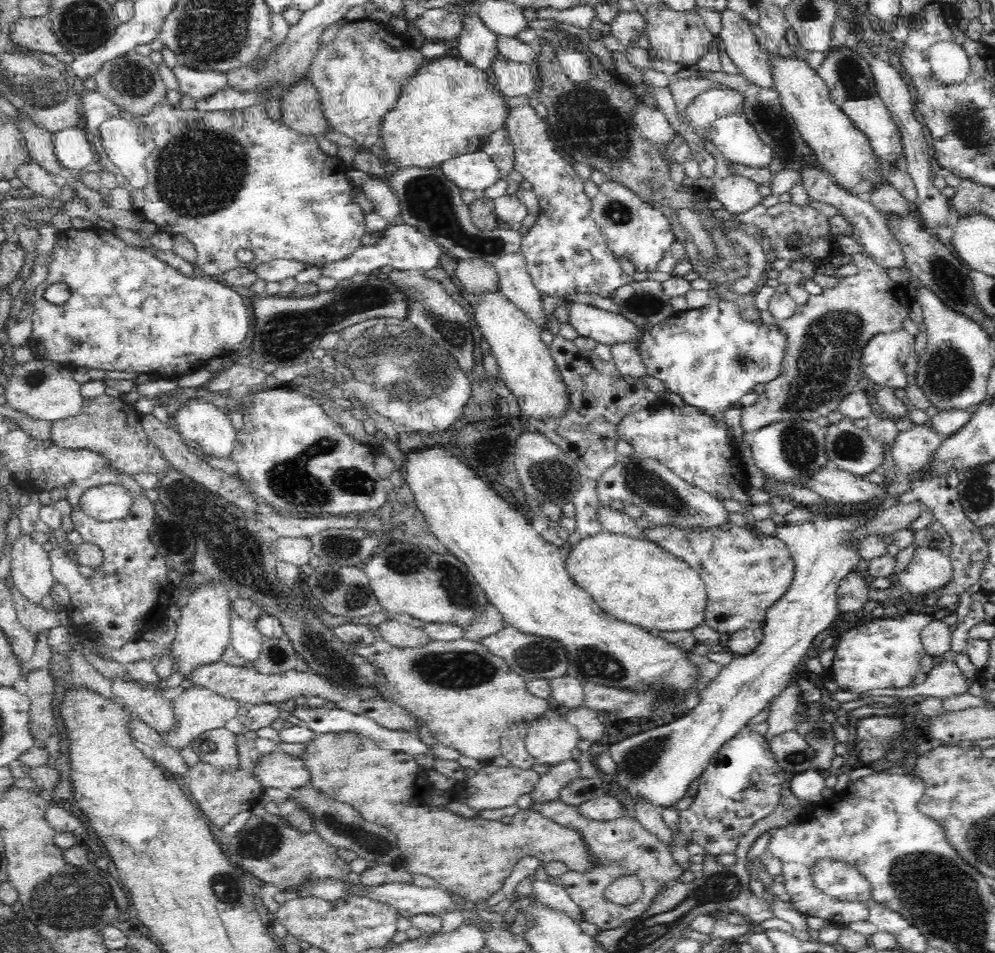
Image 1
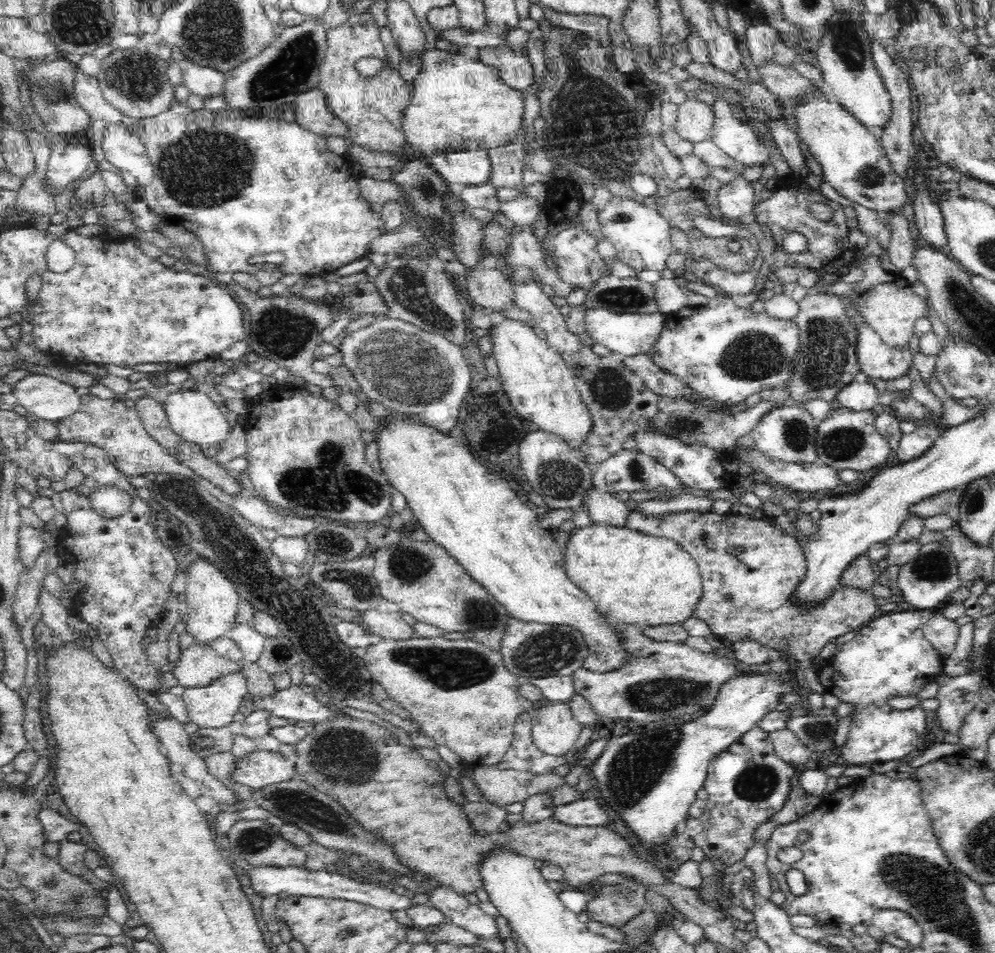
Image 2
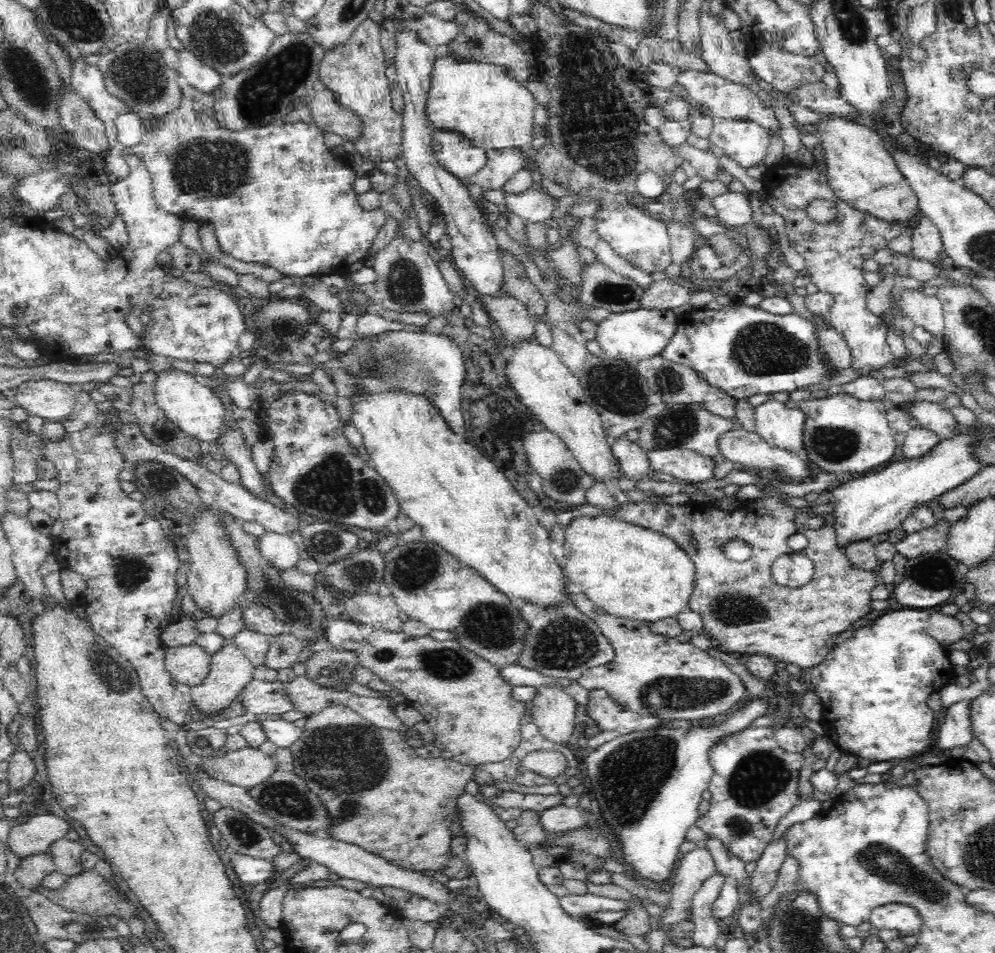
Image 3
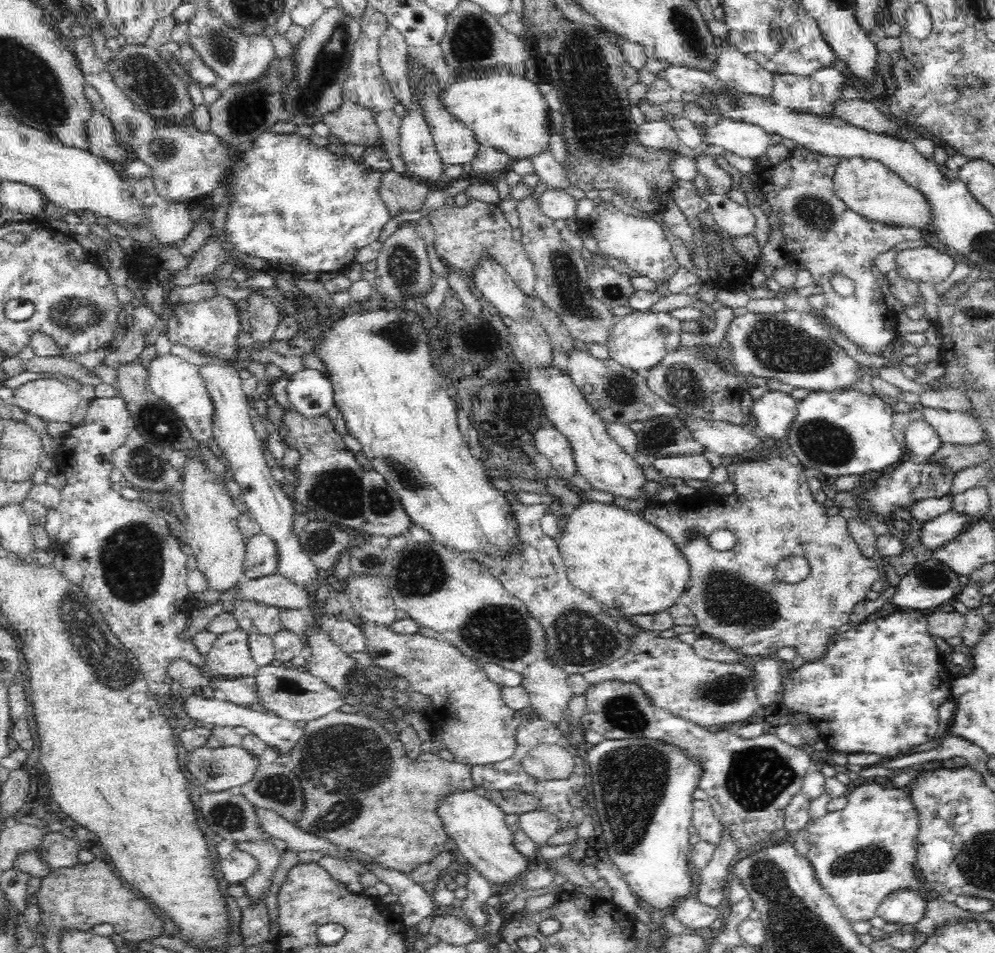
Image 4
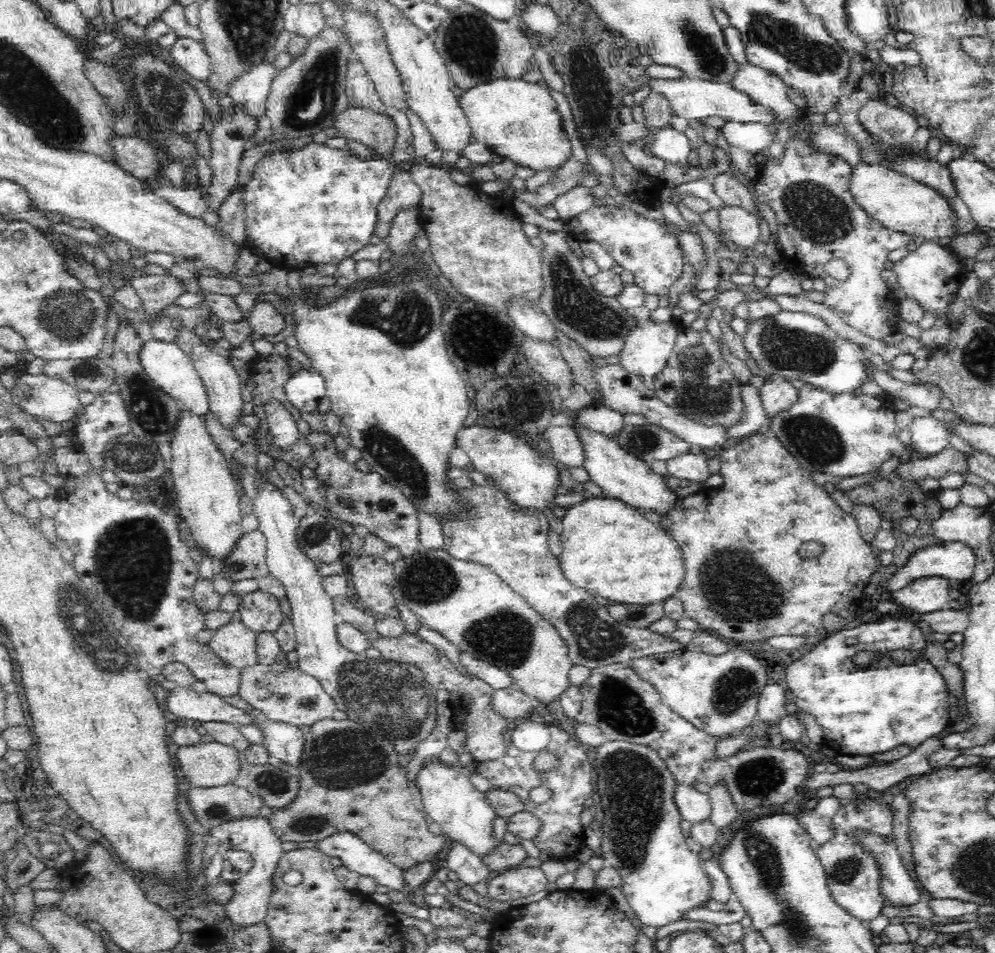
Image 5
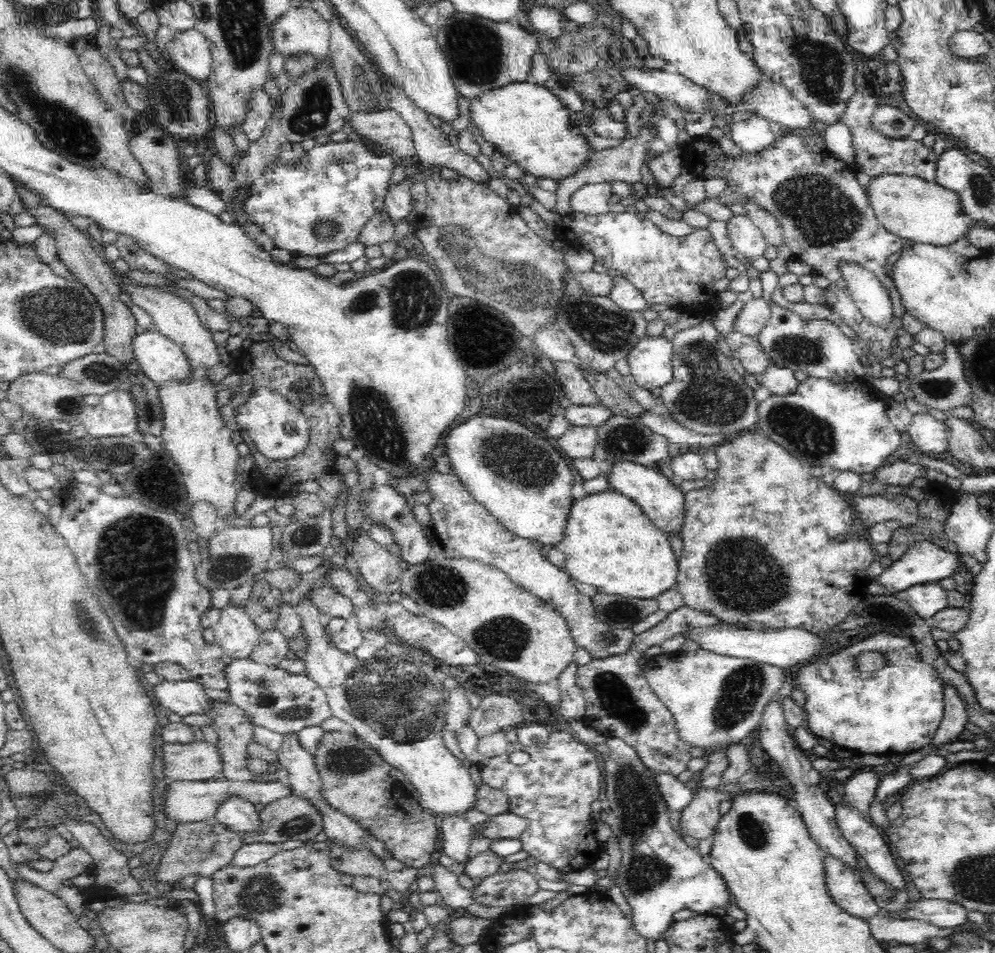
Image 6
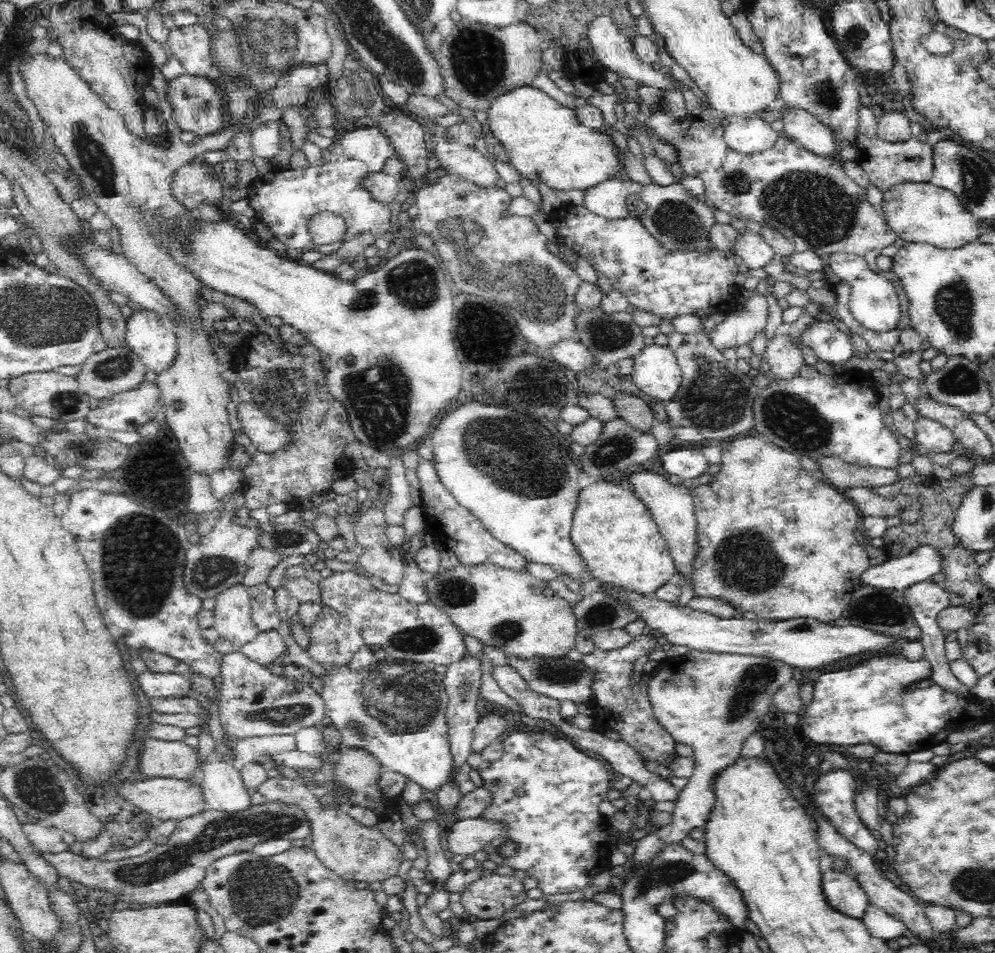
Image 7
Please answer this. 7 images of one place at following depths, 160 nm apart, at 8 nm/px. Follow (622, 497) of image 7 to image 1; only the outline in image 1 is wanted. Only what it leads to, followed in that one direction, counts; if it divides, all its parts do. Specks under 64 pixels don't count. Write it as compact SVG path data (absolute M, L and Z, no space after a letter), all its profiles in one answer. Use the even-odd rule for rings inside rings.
M603 530L598 536L577 542L565 561L565 569L575 584L588 593L604 613L616 620L655 633L691 631L705 622L704 614L708 604L705 582L690 566L667 553L652 540L638 540L626 534L612 534Z

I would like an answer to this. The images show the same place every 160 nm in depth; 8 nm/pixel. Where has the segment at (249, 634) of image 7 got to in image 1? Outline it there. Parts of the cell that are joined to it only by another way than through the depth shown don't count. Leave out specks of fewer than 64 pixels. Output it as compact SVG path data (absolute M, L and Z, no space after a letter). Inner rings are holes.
M192 686L173 698L174 726L161 734L161 744L174 750L184 750L194 738L208 730L223 727L229 720L240 717L240 707L235 700L220 697L210 689Z

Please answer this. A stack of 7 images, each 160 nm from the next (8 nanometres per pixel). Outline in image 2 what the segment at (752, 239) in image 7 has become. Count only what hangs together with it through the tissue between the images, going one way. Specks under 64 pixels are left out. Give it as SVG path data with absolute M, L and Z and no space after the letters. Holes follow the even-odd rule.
M740 175L738 178L720 185L717 199L722 219L737 222L738 218L752 212L754 183L748 182Z

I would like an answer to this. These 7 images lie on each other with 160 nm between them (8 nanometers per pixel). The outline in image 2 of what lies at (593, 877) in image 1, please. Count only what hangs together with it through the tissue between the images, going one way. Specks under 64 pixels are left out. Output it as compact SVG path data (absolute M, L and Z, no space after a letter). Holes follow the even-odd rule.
M603 874L595 878L594 882L582 883L574 889L590 896L585 911L590 921L620 929L648 905L646 886L634 878L626 878L622 874ZM594 882L602 886L594 888Z

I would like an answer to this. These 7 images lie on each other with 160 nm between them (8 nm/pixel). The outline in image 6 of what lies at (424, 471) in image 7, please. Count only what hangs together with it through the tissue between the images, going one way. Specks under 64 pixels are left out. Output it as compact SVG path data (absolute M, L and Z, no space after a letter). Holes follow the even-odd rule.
M434 468L426 469L428 493L433 499L427 505L432 518L433 530L448 558L466 558L480 562L504 574L514 584L532 596L547 602L566 623L574 644L578 649L587 650L591 660L626 654L636 640L632 629L612 628L598 618L592 597L581 594L574 587L571 576L562 567L551 564L544 558L540 541L528 540L502 525L500 519L490 513L490 509L474 499L469 488L454 474L442 474Z

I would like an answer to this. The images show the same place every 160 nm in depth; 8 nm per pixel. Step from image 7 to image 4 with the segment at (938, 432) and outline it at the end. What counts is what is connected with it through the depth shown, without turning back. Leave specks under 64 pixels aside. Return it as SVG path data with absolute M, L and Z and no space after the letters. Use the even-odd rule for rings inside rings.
M923 419L913 421L907 427L904 445L907 458L925 460L932 457L942 444L938 434Z

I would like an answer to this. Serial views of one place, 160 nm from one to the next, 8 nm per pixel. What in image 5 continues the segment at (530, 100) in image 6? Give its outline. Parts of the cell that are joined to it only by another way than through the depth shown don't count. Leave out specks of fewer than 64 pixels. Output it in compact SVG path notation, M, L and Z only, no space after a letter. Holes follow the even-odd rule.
M498 78L492 82L482 82L464 90L460 96L459 105L466 115L472 136L476 142L489 146L496 154L509 159L517 166L525 166L539 171L550 167L559 167L572 156L571 143L562 117L556 106L556 101L550 95L550 88L525 82L522 79Z

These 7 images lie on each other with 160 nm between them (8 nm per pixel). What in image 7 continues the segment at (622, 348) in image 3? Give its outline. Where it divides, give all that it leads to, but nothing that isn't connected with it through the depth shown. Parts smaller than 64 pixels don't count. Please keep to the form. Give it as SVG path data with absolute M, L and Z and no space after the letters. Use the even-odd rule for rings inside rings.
M650 344L634 355L631 377L647 395L669 401L682 380L681 368L668 345Z

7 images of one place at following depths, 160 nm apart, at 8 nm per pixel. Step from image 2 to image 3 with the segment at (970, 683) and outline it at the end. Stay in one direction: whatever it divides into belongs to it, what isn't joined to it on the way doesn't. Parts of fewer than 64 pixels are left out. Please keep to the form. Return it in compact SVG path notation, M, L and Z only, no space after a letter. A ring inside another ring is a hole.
M964 698L946 707L944 722L940 724L937 744L939 750L949 750L953 747L966 747L975 736L971 729L970 706L975 700Z

